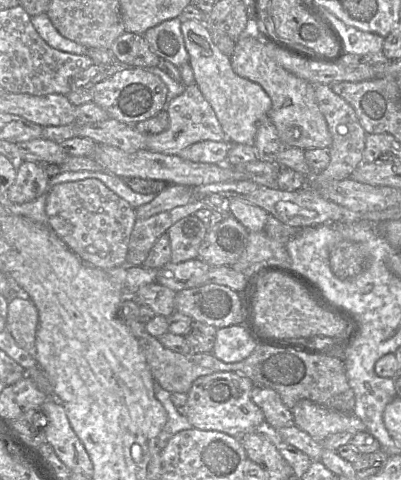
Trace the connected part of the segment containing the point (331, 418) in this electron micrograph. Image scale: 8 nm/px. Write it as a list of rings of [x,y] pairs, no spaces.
[[[308,399],[298,401],[291,412],[294,424],[318,442],[334,433],[367,431],[364,423],[353,413],[327,409]]]

